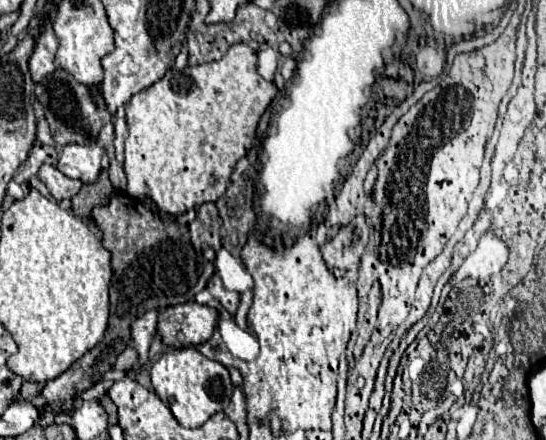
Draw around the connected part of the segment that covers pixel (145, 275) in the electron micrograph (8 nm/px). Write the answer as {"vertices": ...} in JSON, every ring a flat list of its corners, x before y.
{"vertices":[[115,193,107,205,99,205,91,211,91,217,101,233,101,243,111,251,111,313,109,325,105,331,105,339,77,359,65,373,57,379,47,381,43,387,43,397,47,399,45,409,53,409,55,413,71,413,75,399,93,383,97,383,115,363,115,357,131,345,129,325,147,313,149,309,165,309,169,305,187,303,199,291,203,291,215,271,215,259,205,257,205,267,195,257,195,247,191,245,189,229,179,225,173,217,153,213,143,207,139,201,129,197,127,193]]}

